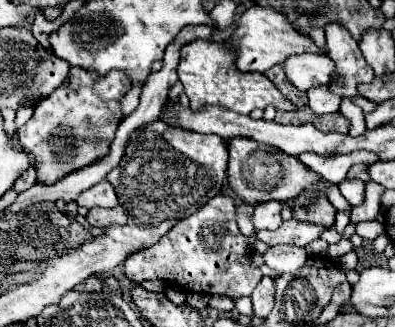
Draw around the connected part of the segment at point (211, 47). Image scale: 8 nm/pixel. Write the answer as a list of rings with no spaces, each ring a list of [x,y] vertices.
[[[195,39],[193,43],[183,45],[177,75],[179,75],[179,81],[183,83],[183,89],[189,97],[189,107],[193,111],[199,111],[203,105],[221,105],[237,113],[251,113],[253,109],[263,109],[267,105],[283,107],[285,111],[295,109],[295,105],[287,101],[265,75],[237,71],[235,55],[211,41]]]

